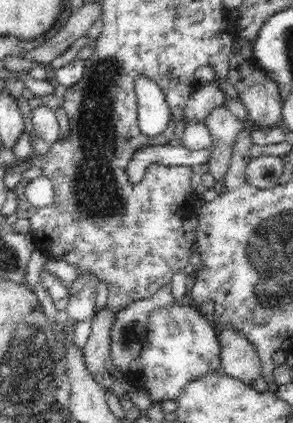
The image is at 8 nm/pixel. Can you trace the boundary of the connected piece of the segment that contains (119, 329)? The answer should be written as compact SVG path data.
M171 284L163 285L157 293L144 300L132 301L120 310L111 327L111 359L117 370L126 373L133 359L143 349L147 339L150 314L159 307L167 307L175 302L171 294Z

